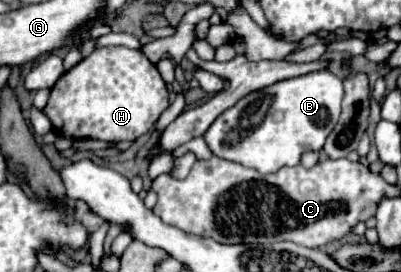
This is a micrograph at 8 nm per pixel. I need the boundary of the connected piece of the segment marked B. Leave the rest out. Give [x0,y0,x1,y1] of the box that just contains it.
[204,71,342,173]

